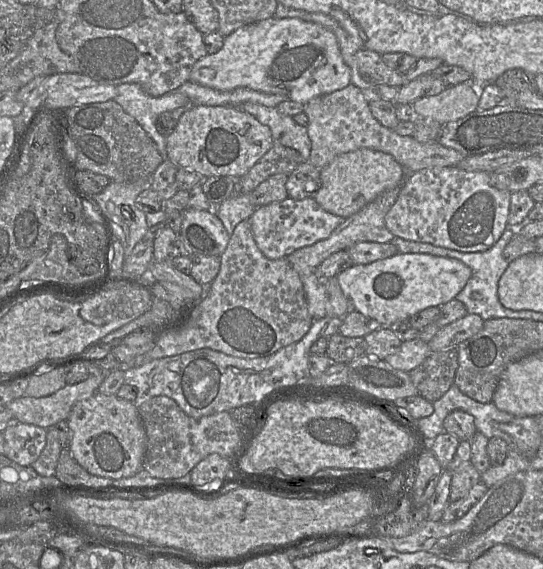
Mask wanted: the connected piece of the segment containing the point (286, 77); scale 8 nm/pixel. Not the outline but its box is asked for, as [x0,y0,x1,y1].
[189,17,351,105]

